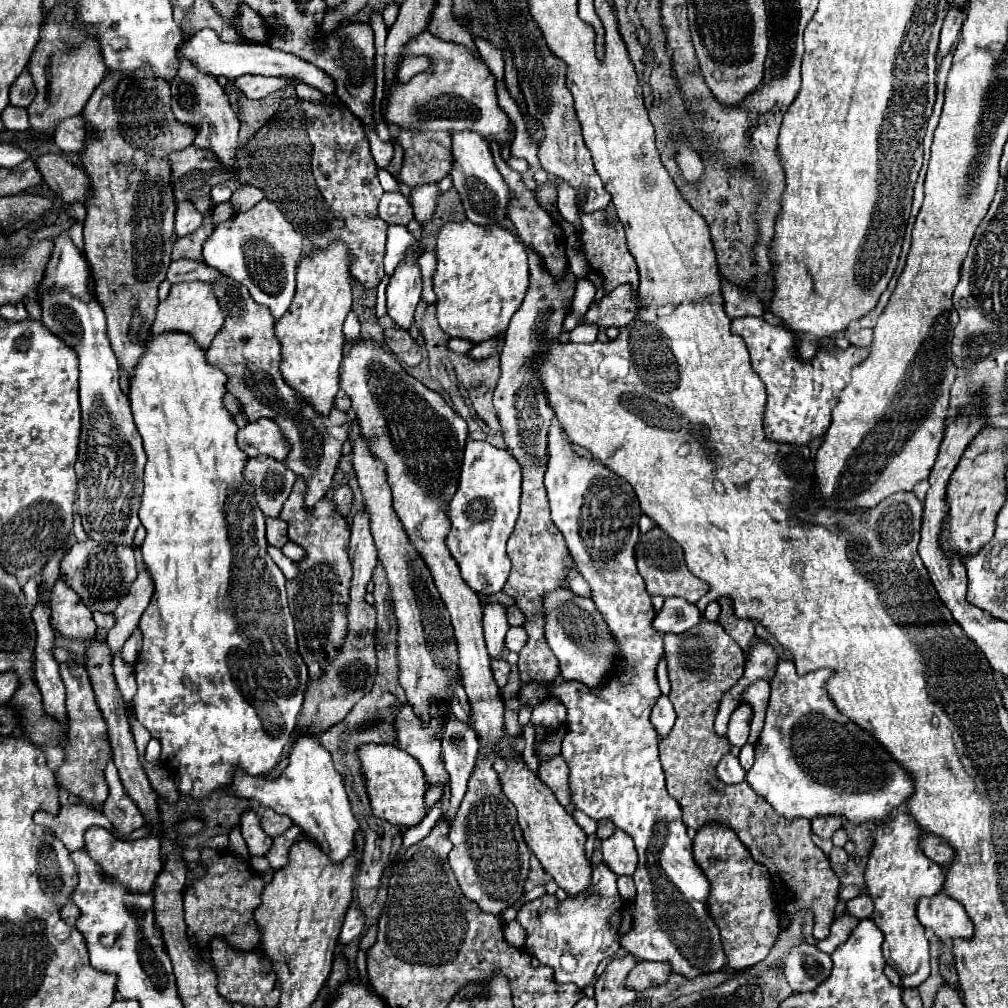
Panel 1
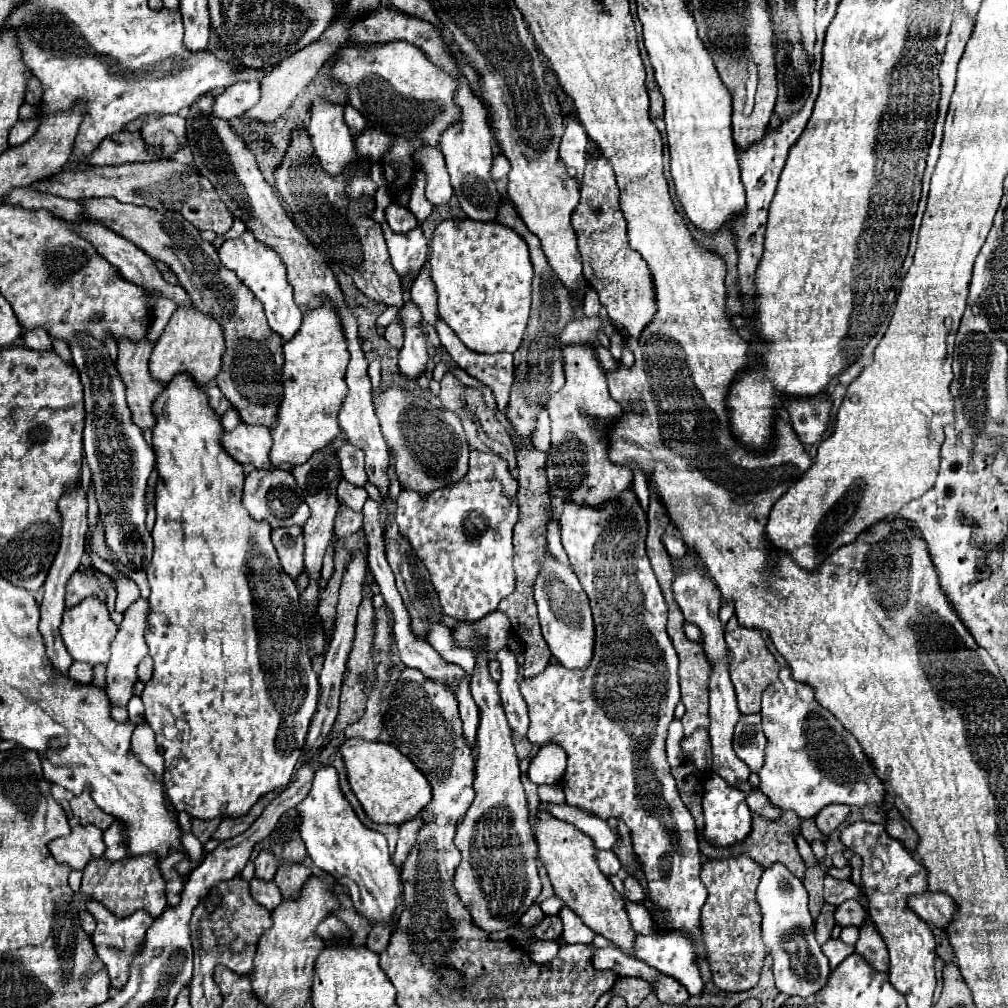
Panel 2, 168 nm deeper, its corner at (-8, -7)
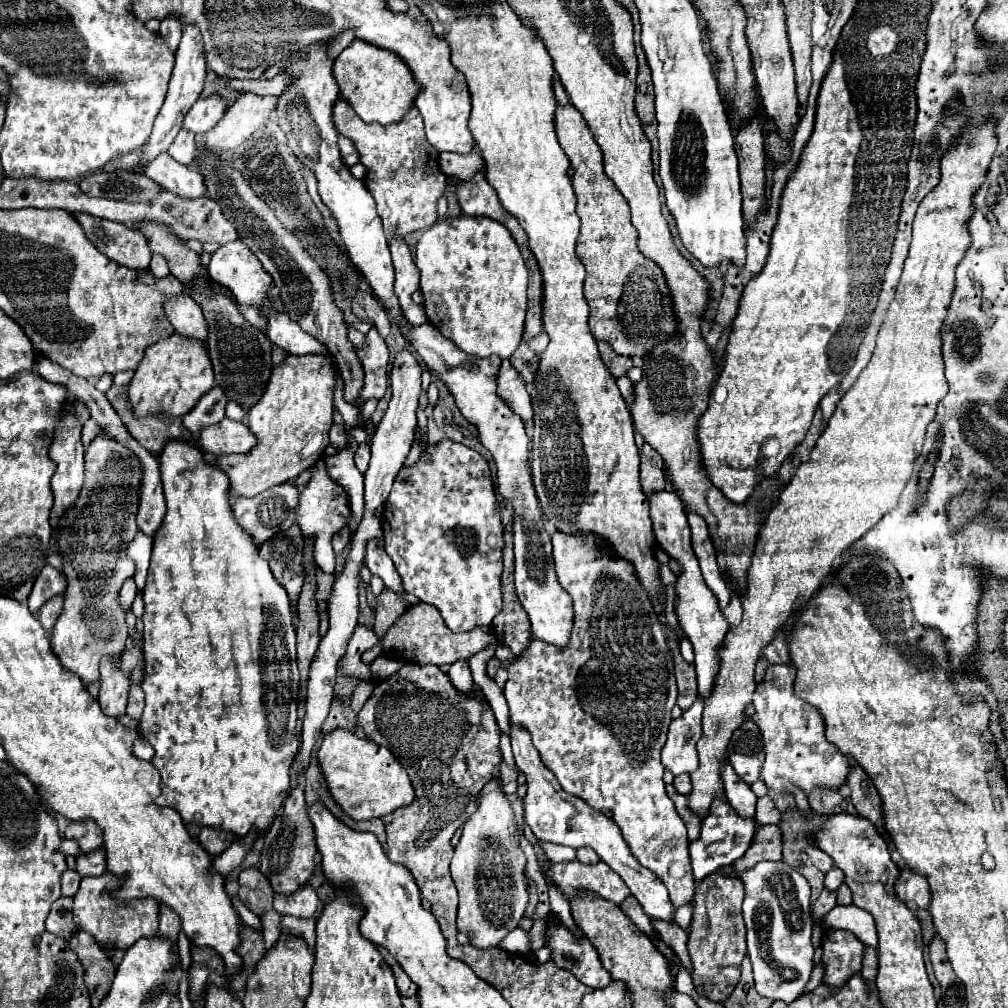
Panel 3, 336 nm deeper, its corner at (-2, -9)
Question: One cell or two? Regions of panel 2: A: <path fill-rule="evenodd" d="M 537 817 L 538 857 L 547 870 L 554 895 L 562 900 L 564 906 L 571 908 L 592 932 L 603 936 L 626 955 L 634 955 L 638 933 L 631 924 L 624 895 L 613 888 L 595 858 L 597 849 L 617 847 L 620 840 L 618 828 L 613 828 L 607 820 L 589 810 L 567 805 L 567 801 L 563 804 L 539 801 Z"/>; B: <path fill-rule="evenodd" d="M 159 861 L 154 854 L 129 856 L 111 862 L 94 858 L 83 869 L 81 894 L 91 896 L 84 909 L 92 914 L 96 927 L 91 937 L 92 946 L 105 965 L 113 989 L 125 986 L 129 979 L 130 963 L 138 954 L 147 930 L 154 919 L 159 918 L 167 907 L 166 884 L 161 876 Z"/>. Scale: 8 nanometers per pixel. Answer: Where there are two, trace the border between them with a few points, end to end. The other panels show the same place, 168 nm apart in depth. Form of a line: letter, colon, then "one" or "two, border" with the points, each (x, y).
A: two, border (538, 813), (546, 812), (553, 817), (571, 823), (590, 839), (596, 849)
B: two, border (91, 899), (104, 905), (116, 917), (127, 917), (134, 911), (143, 909), (154, 918)

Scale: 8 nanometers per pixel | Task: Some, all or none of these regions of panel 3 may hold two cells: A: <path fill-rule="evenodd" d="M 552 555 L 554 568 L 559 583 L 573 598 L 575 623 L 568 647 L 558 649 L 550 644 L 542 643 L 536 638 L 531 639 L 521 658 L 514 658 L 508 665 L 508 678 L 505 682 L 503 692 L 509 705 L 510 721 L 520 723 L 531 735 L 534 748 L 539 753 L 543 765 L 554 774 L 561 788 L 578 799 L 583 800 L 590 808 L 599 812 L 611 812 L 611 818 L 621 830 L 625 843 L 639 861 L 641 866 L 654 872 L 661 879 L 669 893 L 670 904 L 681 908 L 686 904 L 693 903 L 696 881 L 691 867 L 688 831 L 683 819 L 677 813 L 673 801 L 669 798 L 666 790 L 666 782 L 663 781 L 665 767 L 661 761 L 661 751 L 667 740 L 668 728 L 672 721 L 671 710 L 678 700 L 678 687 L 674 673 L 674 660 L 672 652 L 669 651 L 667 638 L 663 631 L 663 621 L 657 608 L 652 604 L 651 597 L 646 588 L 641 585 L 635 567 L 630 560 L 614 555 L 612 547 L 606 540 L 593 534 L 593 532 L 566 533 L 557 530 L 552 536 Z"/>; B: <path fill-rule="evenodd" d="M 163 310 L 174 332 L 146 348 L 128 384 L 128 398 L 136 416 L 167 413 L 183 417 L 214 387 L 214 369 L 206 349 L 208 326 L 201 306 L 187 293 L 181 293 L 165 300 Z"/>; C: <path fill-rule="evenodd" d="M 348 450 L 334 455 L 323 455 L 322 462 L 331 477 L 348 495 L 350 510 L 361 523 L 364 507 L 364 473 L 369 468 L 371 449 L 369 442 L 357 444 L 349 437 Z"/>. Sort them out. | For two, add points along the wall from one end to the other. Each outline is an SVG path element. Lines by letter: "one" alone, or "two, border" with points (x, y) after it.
A: one
B: two, border (174, 331), (199, 339), (205, 343)
C: two, border (358, 445), (352, 461), (363, 474)

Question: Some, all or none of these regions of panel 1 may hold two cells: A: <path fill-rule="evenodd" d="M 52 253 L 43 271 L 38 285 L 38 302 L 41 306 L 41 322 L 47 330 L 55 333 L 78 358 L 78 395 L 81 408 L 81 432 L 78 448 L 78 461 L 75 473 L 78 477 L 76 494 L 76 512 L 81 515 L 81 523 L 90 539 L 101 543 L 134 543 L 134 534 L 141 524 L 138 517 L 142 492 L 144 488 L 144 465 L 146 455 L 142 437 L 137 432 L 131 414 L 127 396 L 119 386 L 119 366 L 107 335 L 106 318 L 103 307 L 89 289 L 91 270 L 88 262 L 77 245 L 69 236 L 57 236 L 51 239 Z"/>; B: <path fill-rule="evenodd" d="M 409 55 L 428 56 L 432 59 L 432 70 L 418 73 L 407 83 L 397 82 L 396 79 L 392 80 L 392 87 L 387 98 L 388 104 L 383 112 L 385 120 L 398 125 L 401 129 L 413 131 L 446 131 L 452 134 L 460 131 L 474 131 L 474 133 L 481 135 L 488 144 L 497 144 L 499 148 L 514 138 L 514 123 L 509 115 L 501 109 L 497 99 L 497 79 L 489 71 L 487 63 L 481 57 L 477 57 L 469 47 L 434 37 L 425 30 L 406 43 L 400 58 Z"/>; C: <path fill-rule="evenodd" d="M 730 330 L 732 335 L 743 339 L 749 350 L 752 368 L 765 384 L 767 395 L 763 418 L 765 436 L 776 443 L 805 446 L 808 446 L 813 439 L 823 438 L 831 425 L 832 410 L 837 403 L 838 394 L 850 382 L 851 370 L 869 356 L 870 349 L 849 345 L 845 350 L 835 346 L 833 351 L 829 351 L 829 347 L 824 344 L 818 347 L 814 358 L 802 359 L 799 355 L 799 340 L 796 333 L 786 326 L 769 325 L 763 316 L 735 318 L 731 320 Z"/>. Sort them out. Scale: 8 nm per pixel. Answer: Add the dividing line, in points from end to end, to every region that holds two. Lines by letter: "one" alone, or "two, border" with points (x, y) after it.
A: one
B: one
C: one

